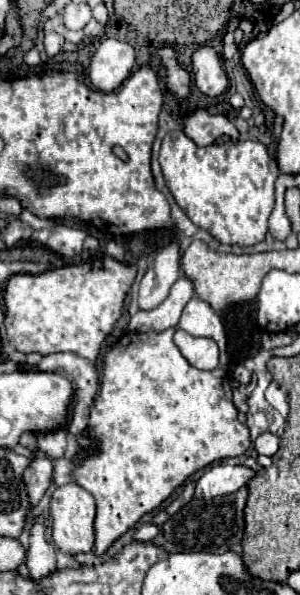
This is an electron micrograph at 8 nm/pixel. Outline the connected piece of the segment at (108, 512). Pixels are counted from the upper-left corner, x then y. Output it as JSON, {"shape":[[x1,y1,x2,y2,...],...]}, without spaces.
{"shape":[[193,297,179,319,179,329,193,337,209,337,219,345,219,367,213,371,199,371,187,363,173,343,175,329,161,333,127,333,105,355,105,369,101,389,95,397,89,429,95,437,99,451,87,453,73,475,97,501,95,517,95,553,101,555,117,537,133,527,145,513,159,507,189,475,225,457,243,455,249,445,249,429,237,421,237,409,231,401,231,387,227,381,227,337,219,315,205,303]]}

